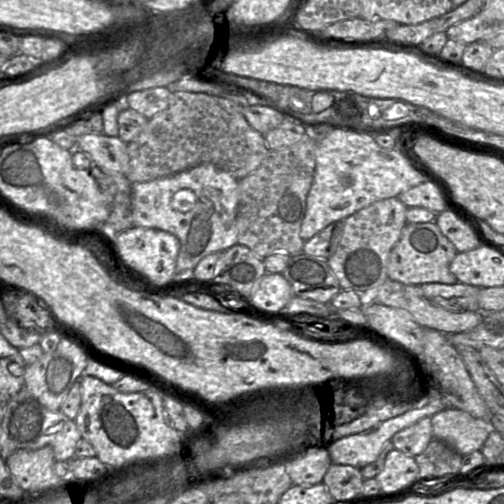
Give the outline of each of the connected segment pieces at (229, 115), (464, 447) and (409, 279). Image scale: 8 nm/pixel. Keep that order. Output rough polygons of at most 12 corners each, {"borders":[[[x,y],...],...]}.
{"borders":[[[174,92],[127,144],[135,184],[212,164],[237,180],[269,154],[243,108]],[[456,408],[436,413],[433,439],[461,456],[480,451],[488,420]],[[434,221],[407,223],[387,277],[405,285],[455,284],[457,253]]]}

